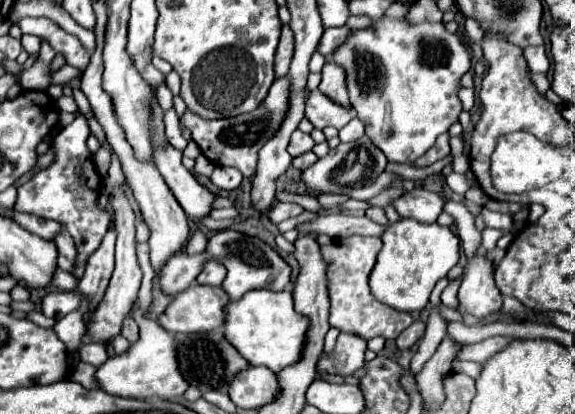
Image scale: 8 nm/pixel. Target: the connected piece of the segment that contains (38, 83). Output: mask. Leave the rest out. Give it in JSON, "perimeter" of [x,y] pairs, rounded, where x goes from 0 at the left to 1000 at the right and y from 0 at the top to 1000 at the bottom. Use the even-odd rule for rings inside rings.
{"perimeter":[[[73,97],[73,116],[66,130],[66,150],[45,164],[35,179],[35,208],[42,217],[80,217],[90,203],[90,145],[97,126],[87,116],[83,101]]]}

